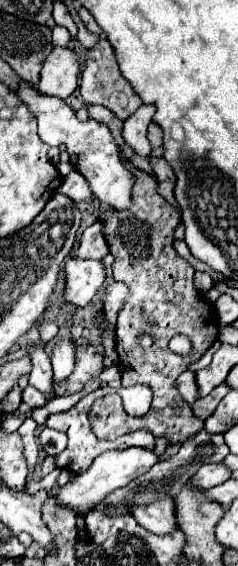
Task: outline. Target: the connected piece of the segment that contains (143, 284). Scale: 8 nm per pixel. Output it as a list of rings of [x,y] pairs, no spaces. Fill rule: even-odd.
[[[128,161],[124,163],[136,175],[132,207],[128,207],[128,211],[116,211],[114,215],[102,217],[104,235],[108,239],[110,253],[114,255],[112,275],[116,281],[122,281],[130,287],[130,297],[120,311],[116,323],[116,349],[120,353],[122,385],[144,383],[152,387],[154,399],[150,411],[144,417],[130,417],[124,411],[122,399],[118,395],[106,395],[102,399],[96,399],[90,409],[90,425],[100,439],[116,439],[136,429],[148,429],[156,437],[164,435],[168,443],[184,443],[184,439],[190,439],[196,431],[200,431],[204,421],[192,413],[192,407],[184,403],[184,399],[180,399],[180,393],[176,391],[176,379],[182,371],[188,369],[188,365],[196,363],[216,341],[216,309],[214,305],[204,301],[204,297],[194,289],[192,265],[184,261],[172,247],[174,229],[180,223],[178,211],[156,193],[154,177],[132,167]],[[138,333],[152,335],[154,345],[150,349],[142,349],[136,341]],[[178,333],[190,337],[194,345],[190,357],[180,357],[168,351],[168,341]]]

